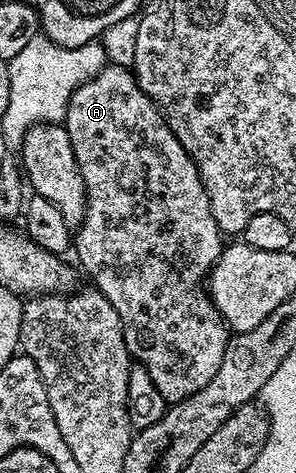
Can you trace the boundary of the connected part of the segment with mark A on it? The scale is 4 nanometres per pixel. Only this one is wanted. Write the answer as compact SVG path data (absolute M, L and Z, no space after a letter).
M108 63L92 80L85 81L69 98L65 127L69 134L69 142L73 142L73 154L77 158L79 173L87 191L85 218L82 226L73 236L73 252L79 255L78 267L80 269L83 267L91 275L90 283L98 288L99 293L105 298L109 298L113 310L117 310L121 318L127 353L132 361L138 367L144 368L149 378L153 378L153 386L161 390L161 398L165 398L168 405L176 404L178 400L189 398L189 394L197 394L197 390L201 390L201 386L206 386L213 379L213 374L221 370L221 358L225 358L229 339L229 329L223 320L223 315L215 309L215 304L211 301L208 289L205 287L205 281L211 274L211 267L219 261L219 256L224 250L225 236L220 232L213 218L213 210L209 206L203 179L199 177L199 171L195 161L191 159L191 153L175 137L173 130L167 125L166 116L159 111L159 105L149 98L149 94L145 94L145 90L141 90L131 68L122 68Z

